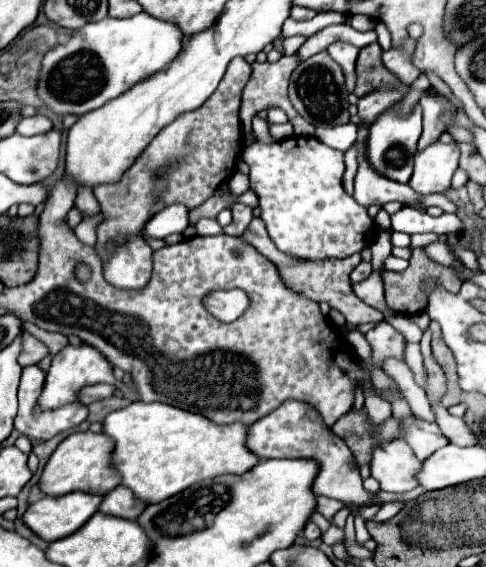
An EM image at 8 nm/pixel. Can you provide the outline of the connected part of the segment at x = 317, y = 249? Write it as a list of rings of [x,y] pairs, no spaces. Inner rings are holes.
[[[291,136],[279,142],[263,144],[253,142],[245,148],[243,160],[251,168],[251,190],[259,196],[259,206],[263,210],[261,218],[267,226],[267,232],[275,246],[281,252],[305,258],[305,260],[325,260],[325,258],[347,258],[355,252],[367,248],[375,238],[375,222],[367,214],[367,208],[361,206],[353,196],[343,190],[343,152],[325,146],[317,138]]]

